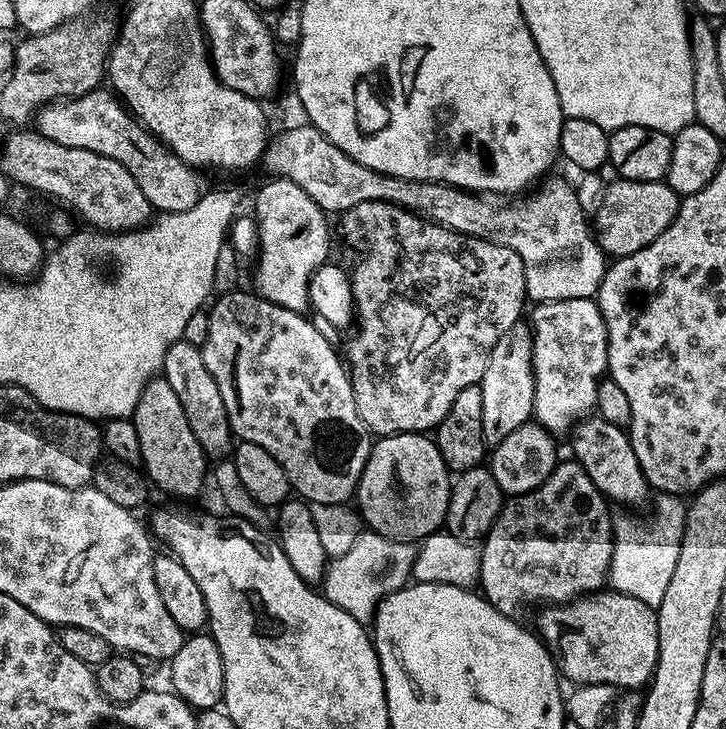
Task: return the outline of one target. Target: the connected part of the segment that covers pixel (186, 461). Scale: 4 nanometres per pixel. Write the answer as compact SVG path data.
M163 378L150 381L138 398L138 406L130 417L138 430L138 442L142 442L142 468L149 481L172 496L196 496L204 484L204 471L210 468L209 457L205 456L186 414L182 411L182 402L174 394L170 382Z

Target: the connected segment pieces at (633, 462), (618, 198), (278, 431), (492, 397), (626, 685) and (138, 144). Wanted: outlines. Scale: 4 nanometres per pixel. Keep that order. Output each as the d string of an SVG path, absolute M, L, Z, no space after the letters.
M592 414L576 425L572 438L573 453L571 452L571 455L576 463L582 466L582 470L586 470L586 474L590 474L590 482L594 482L594 486L598 486L600 493L611 501L613 505L640 504L647 498L648 492L650 493L650 485L647 478L642 474L642 466L638 466L638 458L634 454L634 446L630 446L630 438L625 429L618 426L610 426L610 422L603 420L599 414Z
M618 179L603 191L604 197L596 208L596 220L594 216L594 235L601 250L612 258L629 256L650 246L650 242L674 222L682 199L664 180L634 182Z
M242 291L217 295L211 301L207 309L210 330L202 349L206 370L218 382L233 437L262 446L273 456L274 462L286 470L297 497L312 504L348 504L355 497L366 458L370 458L374 436L358 414L345 361L305 313L286 310L286 306L278 306L255 291Z
M527 323L510 326L510 330L498 338L498 346L490 350L490 362L486 362L486 374L482 374L479 385L482 390L482 434L485 445L500 444L504 438L514 434L518 426L533 419L532 330Z
M601 590L567 604L541 607L539 612L538 635L565 681L573 680L576 686L608 684L620 690L640 690L651 681L658 658L655 607L628 594Z
M97 90L88 92L85 96L73 96L45 104L35 113L34 128L41 135L61 143L62 146L92 150L95 154L114 158L115 161L126 166L135 181L138 182L139 189L149 199L157 213L190 210L197 202L205 199L206 187L204 188L204 180L200 177L203 175L182 158L173 154L171 148L167 148L160 140L156 139L111 91Z

